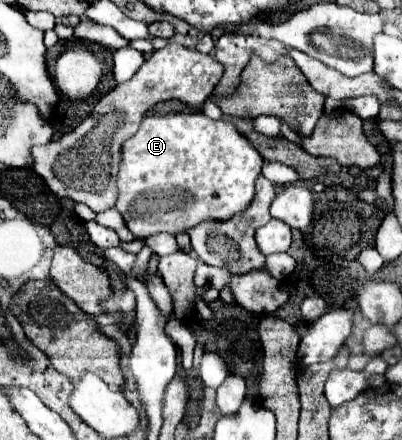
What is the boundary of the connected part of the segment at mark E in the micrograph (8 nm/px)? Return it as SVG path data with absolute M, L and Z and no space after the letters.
M202 112L146 116L138 132L122 146L116 180L118 200L114 208L122 214L128 230L136 238L148 238L160 232L176 236L200 222L228 220L236 212L246 210L254 200L254 182L262 172L262 164L264 160L252 142L226 120L212 120Z

